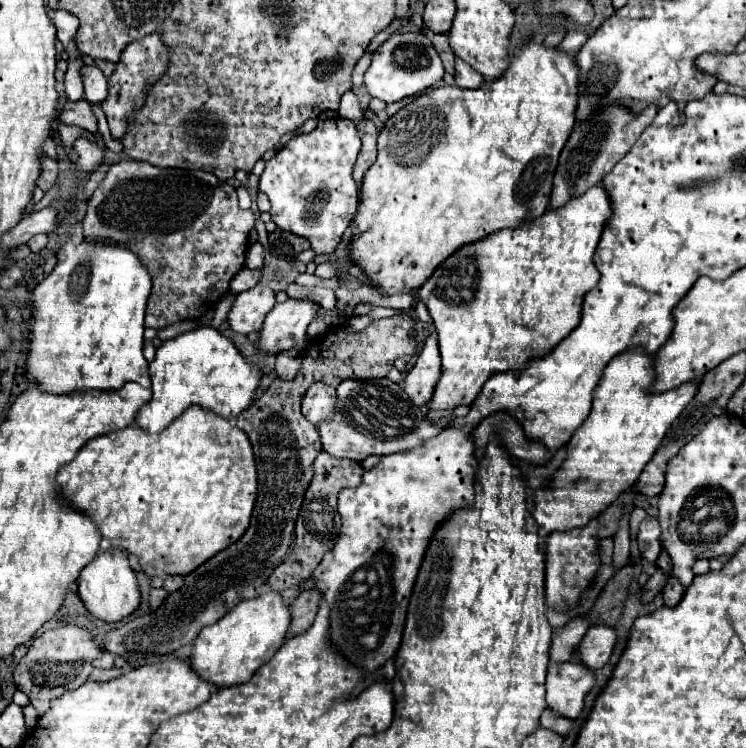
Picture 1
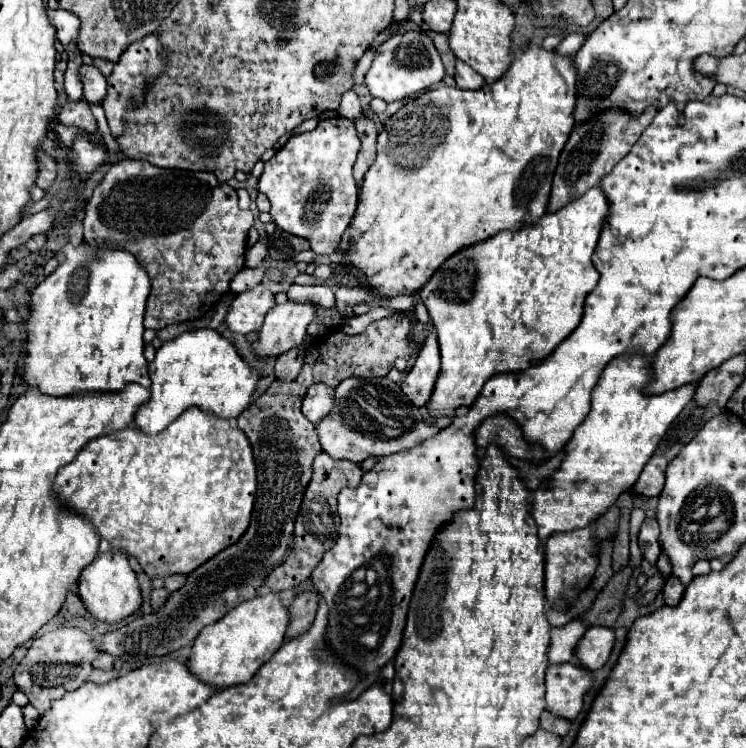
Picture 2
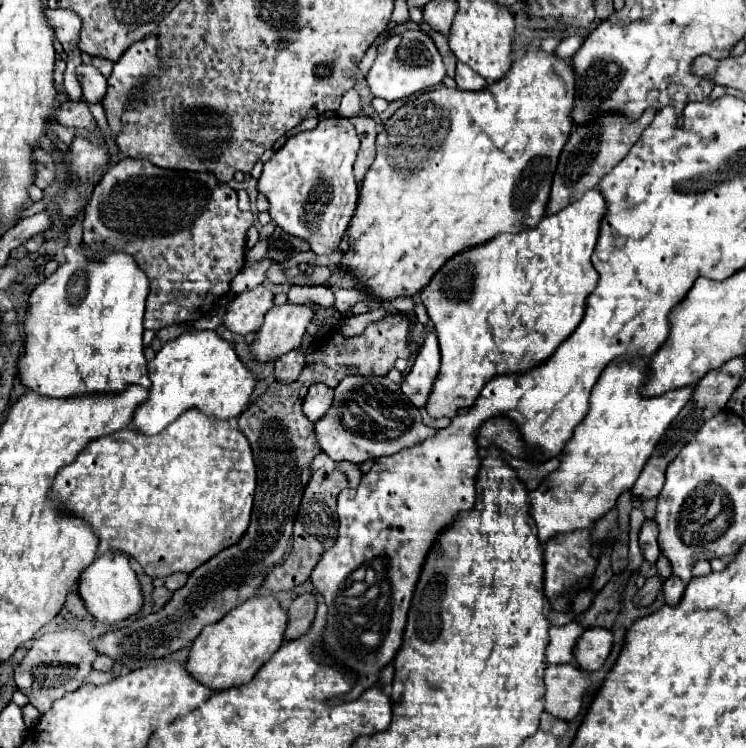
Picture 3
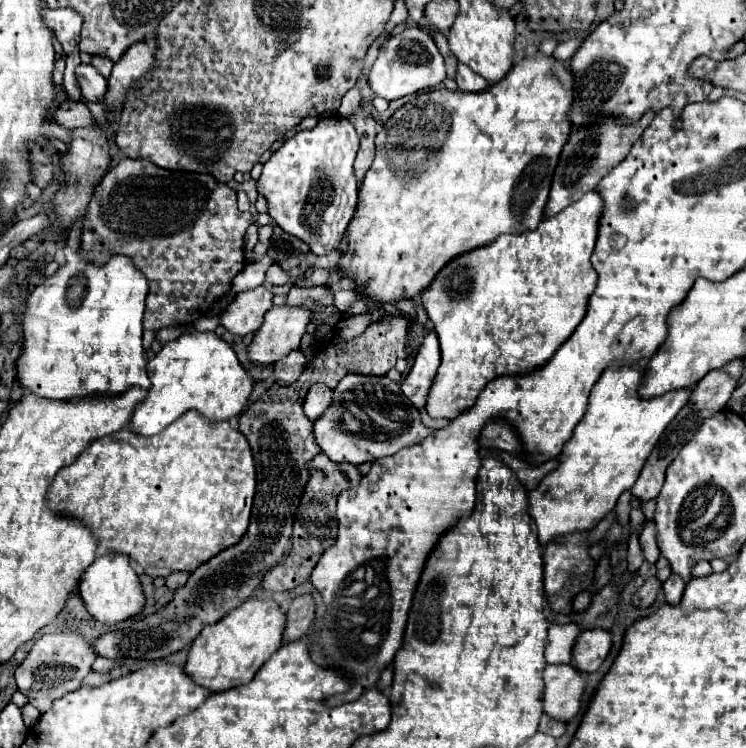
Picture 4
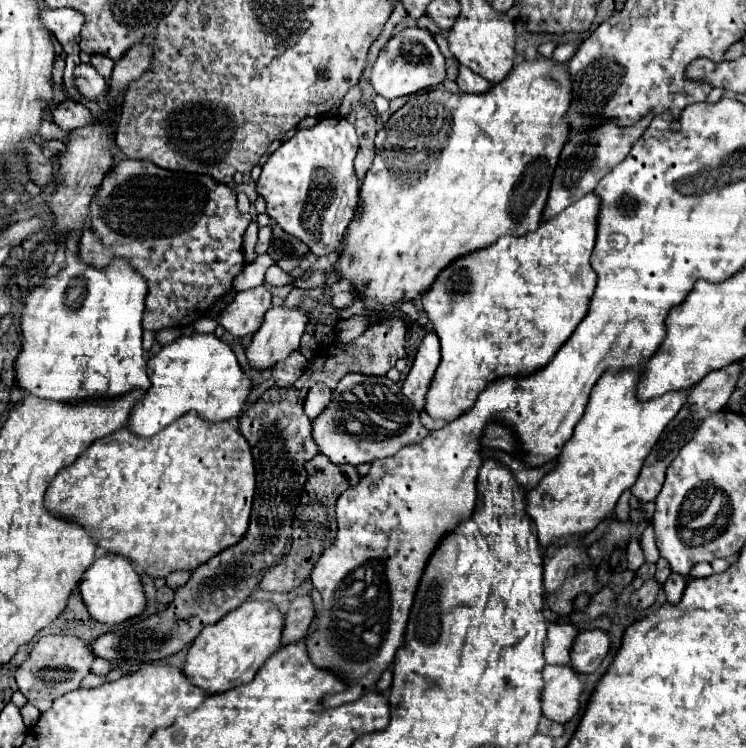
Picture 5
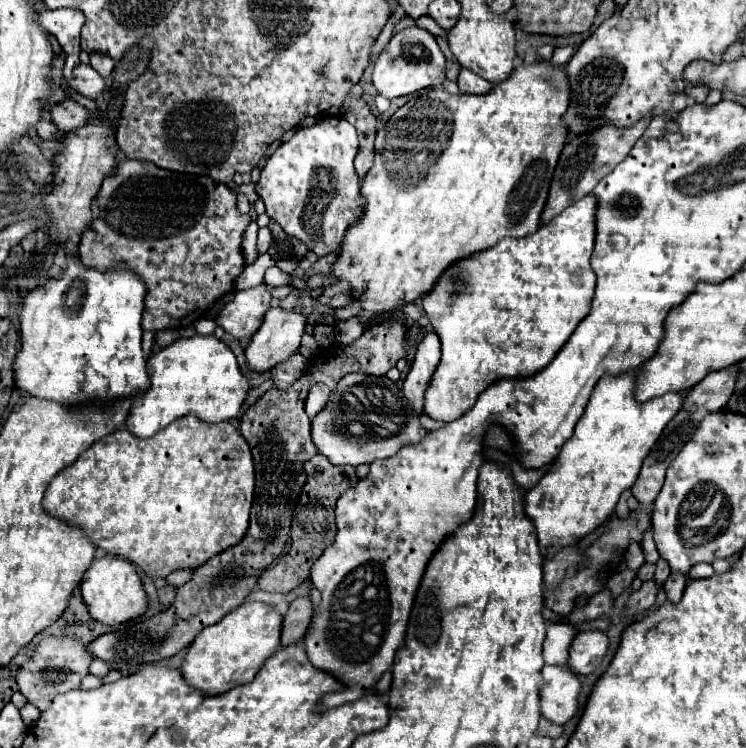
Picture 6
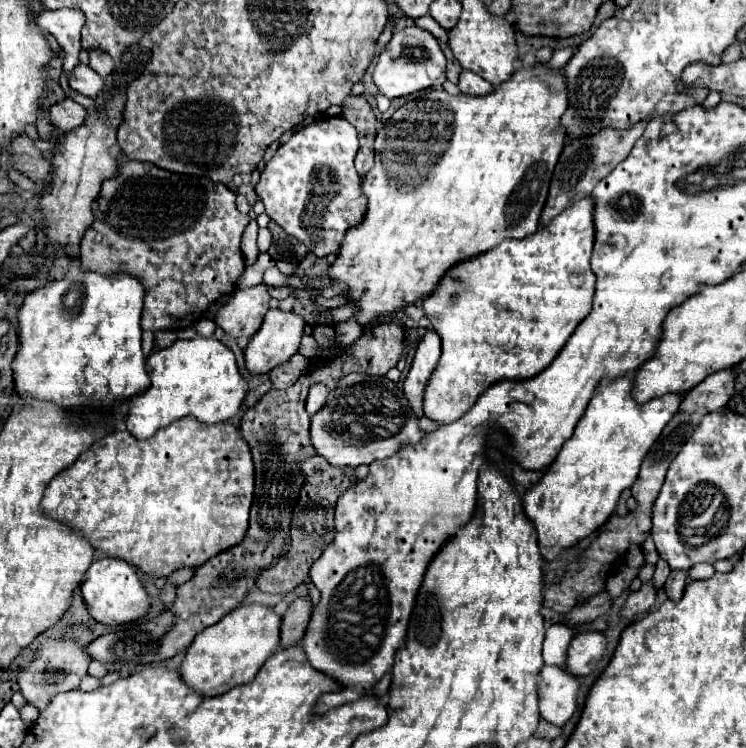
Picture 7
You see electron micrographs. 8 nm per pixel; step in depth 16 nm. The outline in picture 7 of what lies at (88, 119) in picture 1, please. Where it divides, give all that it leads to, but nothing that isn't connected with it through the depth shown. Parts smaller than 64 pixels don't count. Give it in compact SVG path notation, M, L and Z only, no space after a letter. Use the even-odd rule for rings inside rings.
M64 98L56 102L54 106L50 106L48 112L50 112L50 124L54 124L60 132L80 126L86 118L86 110L72 98Z

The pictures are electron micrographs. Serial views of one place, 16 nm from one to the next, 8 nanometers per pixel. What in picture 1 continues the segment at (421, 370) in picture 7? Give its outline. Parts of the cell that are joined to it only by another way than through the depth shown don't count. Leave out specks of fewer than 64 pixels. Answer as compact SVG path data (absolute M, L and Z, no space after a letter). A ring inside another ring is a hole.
M430 334L424 342L422 352L418 354L414 368L404 378L404 392L416 406L424 406L430 402L436 382L440 378L440 372L442 368L440 368L438 340L436 340L436 334Z

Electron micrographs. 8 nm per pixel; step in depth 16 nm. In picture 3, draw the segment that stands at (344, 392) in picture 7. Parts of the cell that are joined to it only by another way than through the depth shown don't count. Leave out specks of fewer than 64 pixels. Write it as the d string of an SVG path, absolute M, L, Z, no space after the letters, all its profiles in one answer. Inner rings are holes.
M346 376L334 390L334 404L332 408L314 424L314 432L318 438L318 444L324 454L328 454L336 462L352 462L352 464L362 464L366 460L382 458L382 456L392 456L404 448L410 448L414 444L420 444L428 436L436 434L434 428L428 428L422 424L420 410L402 394L400 386L392 382L390 378L382 376Z

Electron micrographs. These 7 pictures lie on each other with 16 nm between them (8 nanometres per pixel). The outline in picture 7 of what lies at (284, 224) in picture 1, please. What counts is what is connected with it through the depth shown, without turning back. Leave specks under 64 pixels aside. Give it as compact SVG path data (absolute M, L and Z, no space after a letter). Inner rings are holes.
M342 116L316 120L310 126L298 128L298 132L278 148L254 188L266 214L286 234L306 244L318 258L336 254L344 234L358 226L366 214L366 196L354 168L356 150L358 134L348 120Z

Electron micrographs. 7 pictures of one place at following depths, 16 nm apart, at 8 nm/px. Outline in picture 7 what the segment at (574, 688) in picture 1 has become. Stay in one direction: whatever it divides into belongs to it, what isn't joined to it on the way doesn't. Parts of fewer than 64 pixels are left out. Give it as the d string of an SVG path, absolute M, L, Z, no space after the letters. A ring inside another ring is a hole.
M544 666L538 682L540 718L554 726L564 726L576 710L578 678L560 666Z

